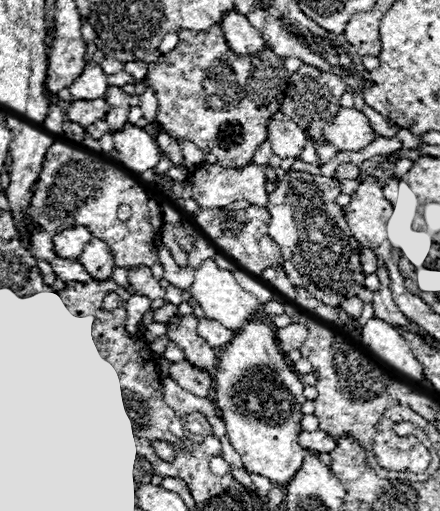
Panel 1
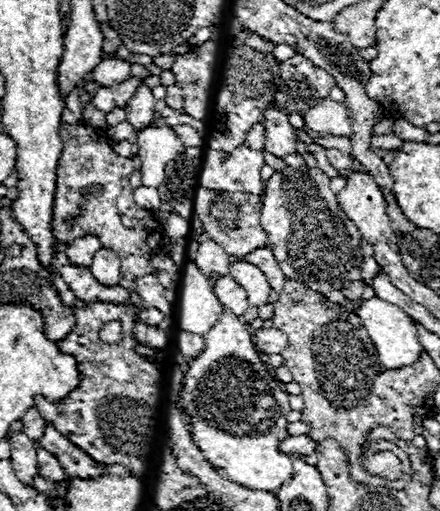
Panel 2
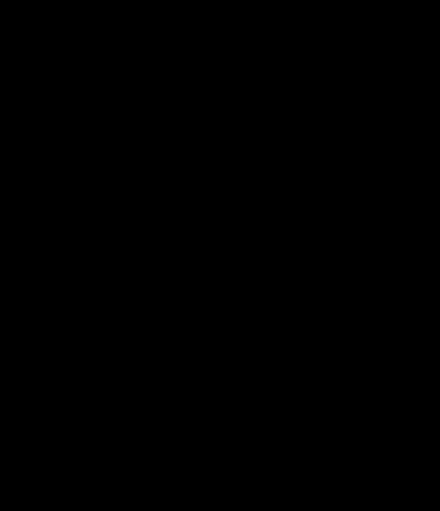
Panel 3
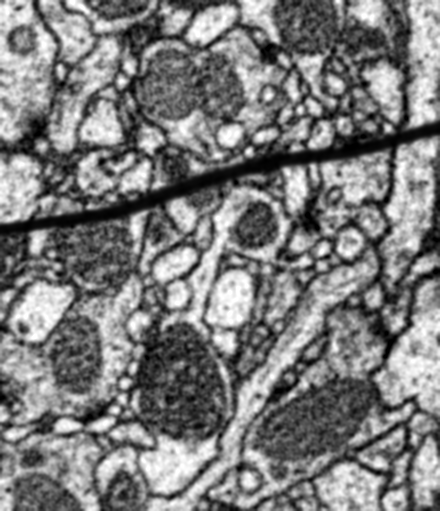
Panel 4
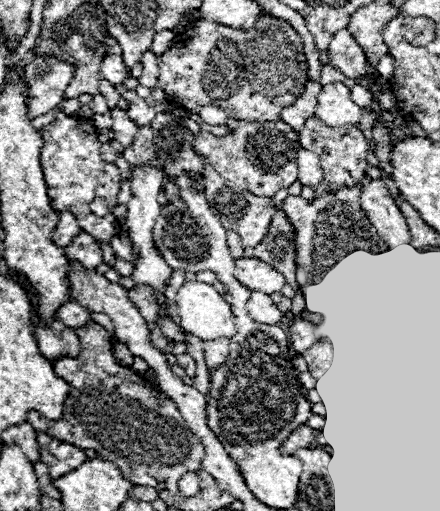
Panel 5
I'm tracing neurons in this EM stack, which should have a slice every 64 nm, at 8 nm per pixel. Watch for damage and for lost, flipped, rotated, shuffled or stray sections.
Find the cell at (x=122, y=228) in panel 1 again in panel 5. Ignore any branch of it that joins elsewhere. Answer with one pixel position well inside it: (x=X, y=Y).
(x=71, y=162)

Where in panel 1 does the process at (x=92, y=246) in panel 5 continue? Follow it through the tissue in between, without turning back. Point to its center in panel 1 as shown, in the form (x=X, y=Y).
(x=97, y=259)

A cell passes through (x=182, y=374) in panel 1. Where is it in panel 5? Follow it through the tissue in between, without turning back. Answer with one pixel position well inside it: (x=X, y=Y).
(x=186, y=361)

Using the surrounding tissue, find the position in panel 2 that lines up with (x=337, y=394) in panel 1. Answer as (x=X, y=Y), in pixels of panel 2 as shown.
(x=317, y=403)

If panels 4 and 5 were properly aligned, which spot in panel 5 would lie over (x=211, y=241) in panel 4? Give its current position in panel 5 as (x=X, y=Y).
(x=225, y=257)

